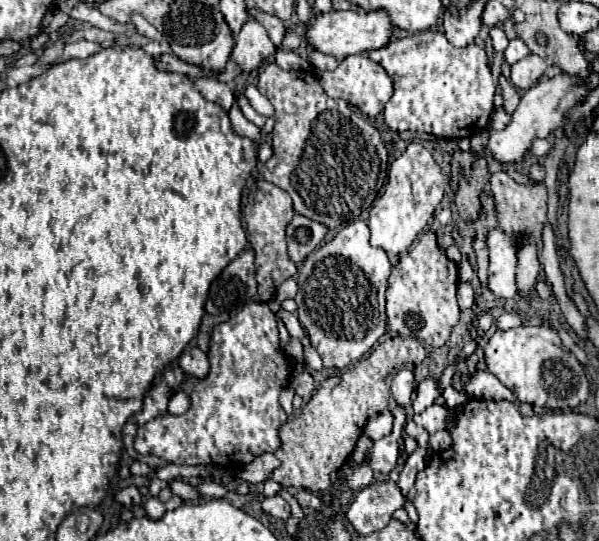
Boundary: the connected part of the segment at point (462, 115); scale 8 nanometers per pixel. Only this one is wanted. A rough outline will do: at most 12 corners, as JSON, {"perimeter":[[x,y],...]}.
{"perimeter":[[440,31],[370,51],[394,81],[392,131],[462,139],[488,127],[484,47]]}

